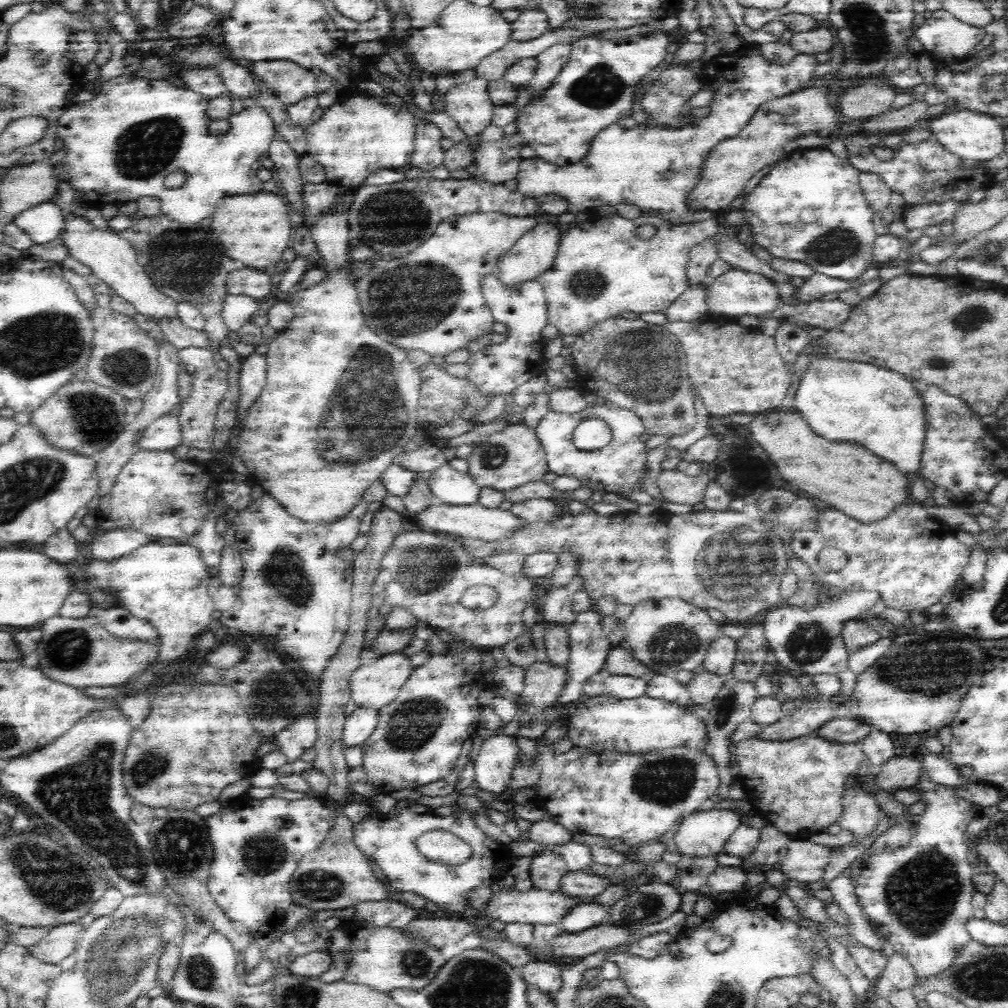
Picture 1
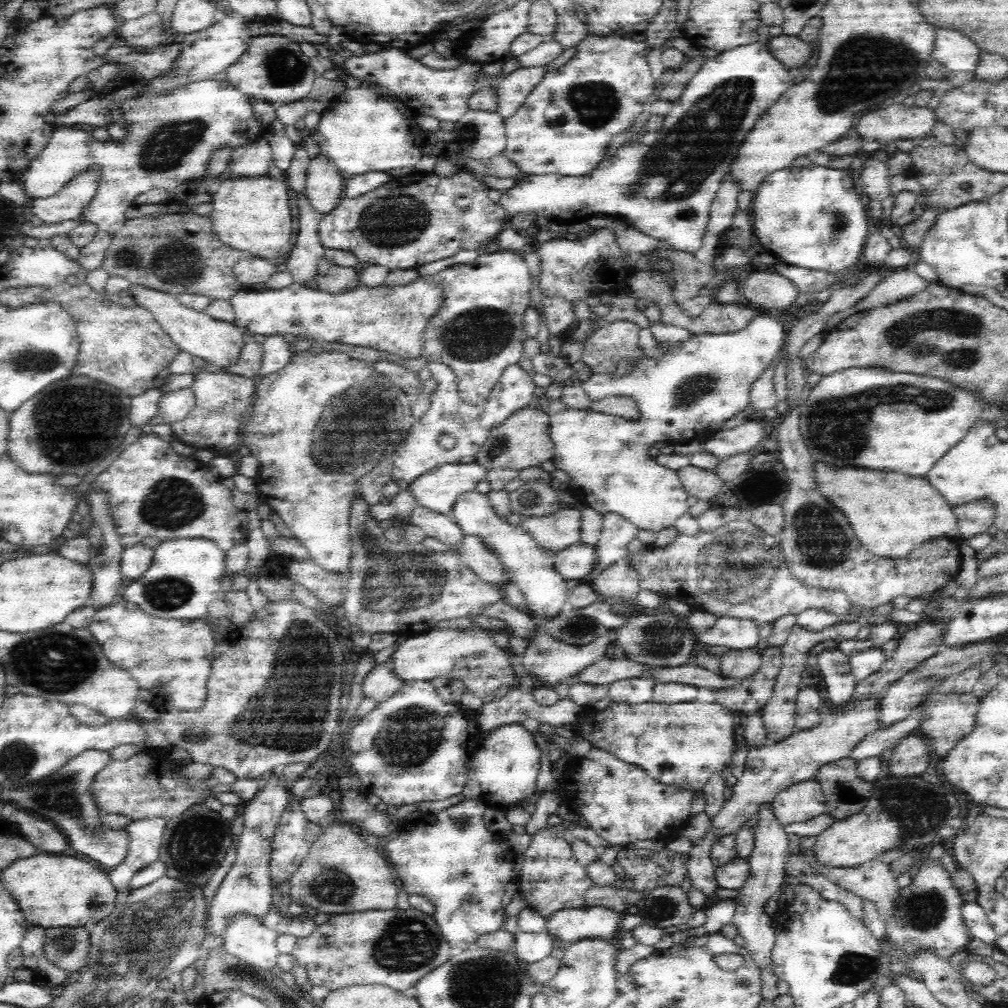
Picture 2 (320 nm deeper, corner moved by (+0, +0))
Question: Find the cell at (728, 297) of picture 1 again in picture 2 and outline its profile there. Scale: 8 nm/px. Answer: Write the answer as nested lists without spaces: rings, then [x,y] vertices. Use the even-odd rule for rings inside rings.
[[[771,269],[754,273],[740,286],[749,302],[764,309],[784,310],[792,307],[801,296],[792,281]]]

